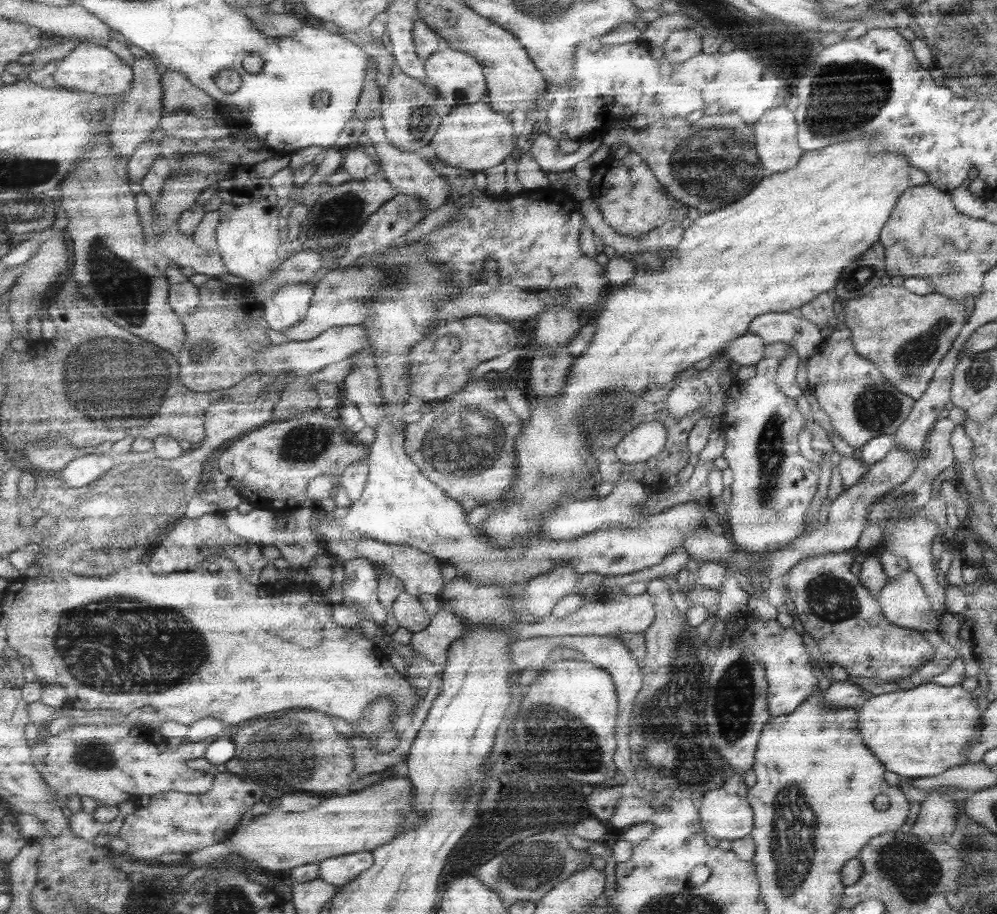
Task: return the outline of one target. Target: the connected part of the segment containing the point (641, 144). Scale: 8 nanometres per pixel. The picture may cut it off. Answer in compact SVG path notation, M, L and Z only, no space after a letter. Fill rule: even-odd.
M735 114L703 116L699 122L669 118L657 124L647 124L641 130L615 126L603 140L605 146L625 142L633 152L639 152L669 196L683 202L683 206L697 208L697 212L713 212L737 202L763 178L761 162L755 152L757 148L753 146L753 132Z

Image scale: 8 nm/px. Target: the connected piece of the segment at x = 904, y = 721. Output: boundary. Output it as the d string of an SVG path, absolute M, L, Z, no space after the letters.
M921 684L911 690L897 690L881 696L867 696L861 710L857 712L857 728L861 726L863 744L881 760L885 770L897 774L901 780L919 780L945 772L945 768L963 766L967 762L967 744L977 738L981 710L977 710L977 700L973 694L963 692L959 686L955 690L941 688L937 684Z

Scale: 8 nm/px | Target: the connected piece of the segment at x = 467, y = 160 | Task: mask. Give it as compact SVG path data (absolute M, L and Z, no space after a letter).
M483 100L477 104L465 104L459 108L453 108L451 114L443 118L443 124L433 138L431 148L437 154L437 160L469 170L469 172L485 172L487 168L495 168L519 148L519 138L515 136L515 120L497 112L491 104L485 104Z

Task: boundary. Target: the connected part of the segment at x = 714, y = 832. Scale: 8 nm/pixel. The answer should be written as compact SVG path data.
M713 790L707 792L703 798L703 804L699 808L701 816L701 826L705 828L707 836L717 838L719 842L735 842L741 840L743 836L751 836L753 830L753 806L749 806L747 798L741 800L737 794L725 794L725 790Z

